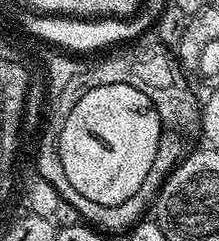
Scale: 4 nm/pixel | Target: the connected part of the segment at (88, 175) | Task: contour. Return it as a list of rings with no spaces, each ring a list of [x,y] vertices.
[[[134,86],[99,87],[83,95],[73,104],[64,129],[64,157],[61,173],[67,185],[81,188],[87,196],[96,196],[100,200],[108,199],[115,204],[126,202],[138,186],[142,186],[146,174],[153,165],[154,154],[158,152],[158,144],[162,135],[158,110],[142,94],[142,90],[134,90]]]

